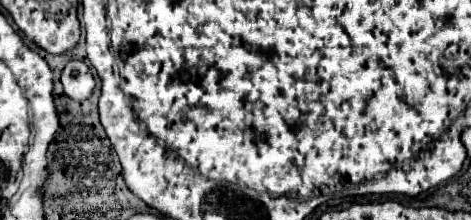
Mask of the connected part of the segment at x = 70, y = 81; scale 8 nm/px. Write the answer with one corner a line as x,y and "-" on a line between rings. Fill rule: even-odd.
70,61
62,71
62,85
64,95
68,95
74,101
86,101
92,95
94,89
94,77
84,61

